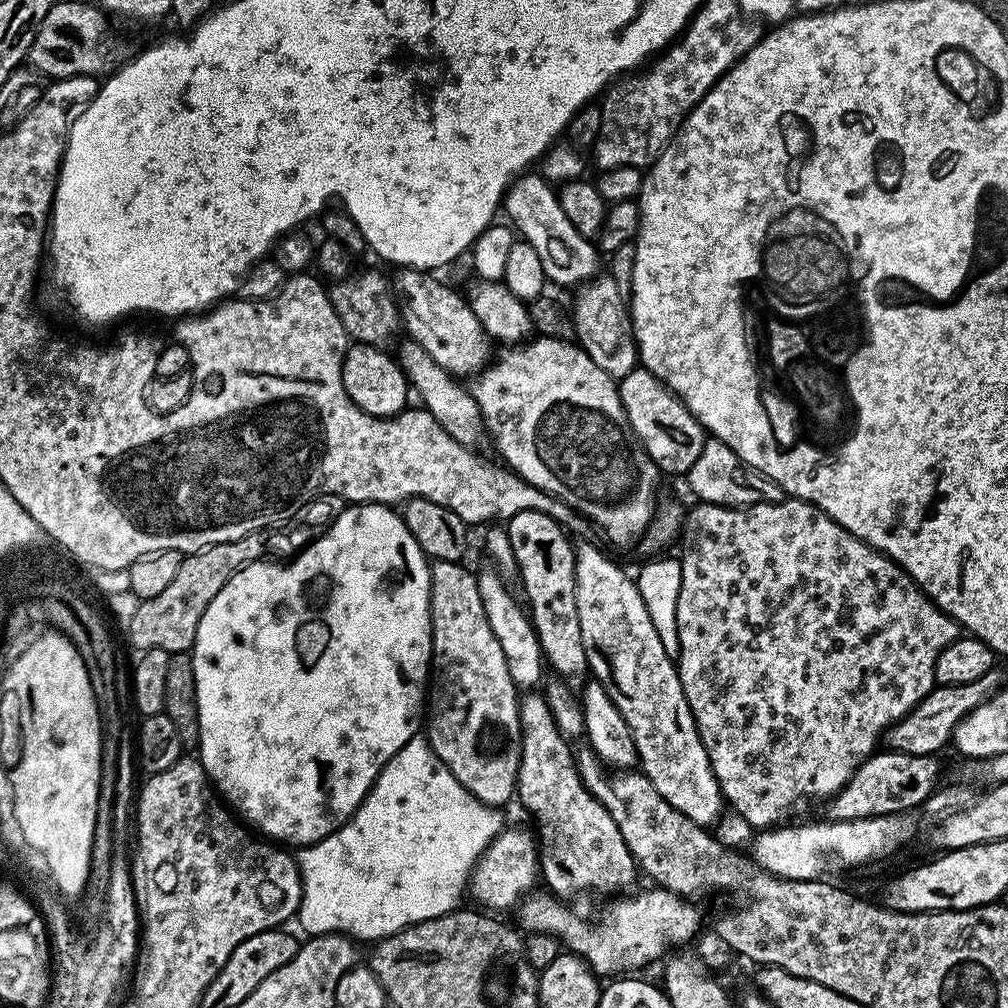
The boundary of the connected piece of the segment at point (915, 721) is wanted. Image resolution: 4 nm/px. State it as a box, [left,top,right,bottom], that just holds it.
[886,670,1000,756]

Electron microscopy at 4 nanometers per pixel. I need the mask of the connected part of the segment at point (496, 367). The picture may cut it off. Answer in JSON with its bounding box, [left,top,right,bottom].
[470,335,662,545]

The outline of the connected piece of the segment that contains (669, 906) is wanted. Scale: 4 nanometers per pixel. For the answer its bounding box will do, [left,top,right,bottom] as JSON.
[518,886,700,978]

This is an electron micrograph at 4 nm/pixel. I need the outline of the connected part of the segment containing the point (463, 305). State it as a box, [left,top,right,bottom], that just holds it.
[394,268,494,378]

